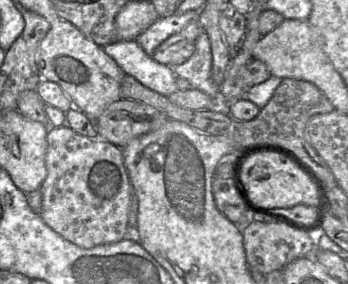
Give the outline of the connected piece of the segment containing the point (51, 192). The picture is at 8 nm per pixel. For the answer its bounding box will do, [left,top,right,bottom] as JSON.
[39,124,132,249]

